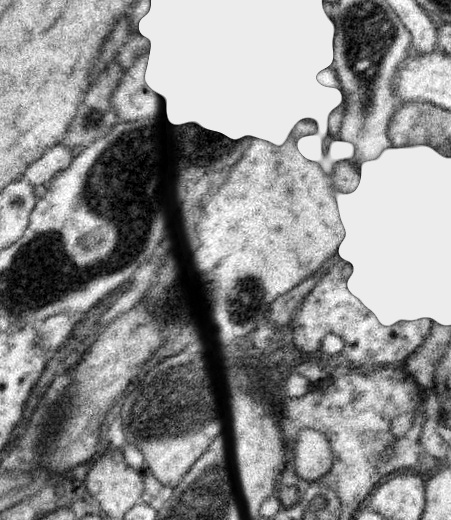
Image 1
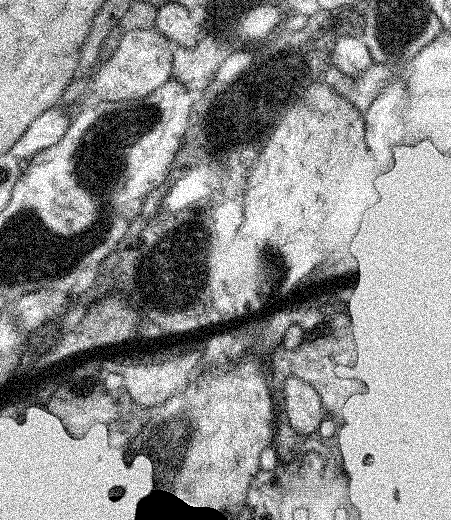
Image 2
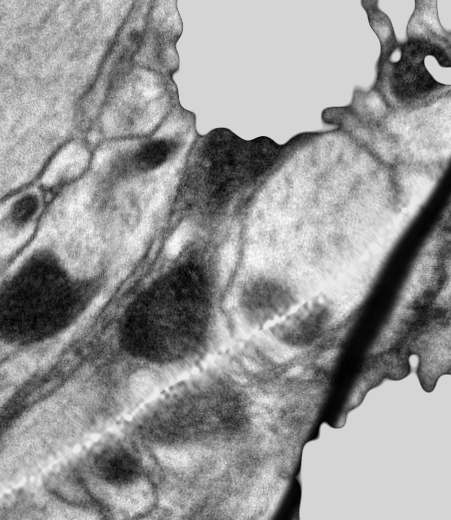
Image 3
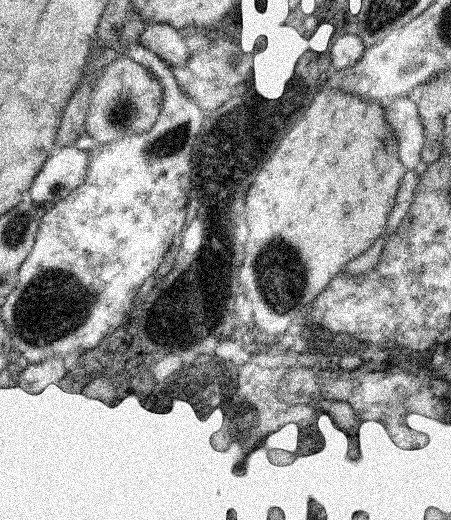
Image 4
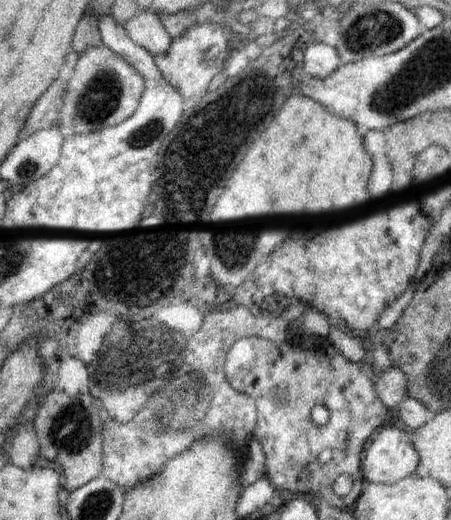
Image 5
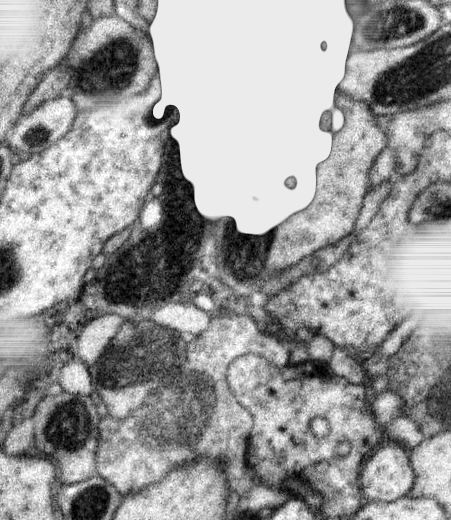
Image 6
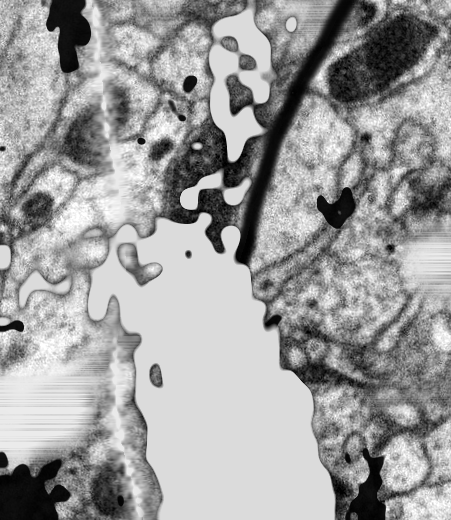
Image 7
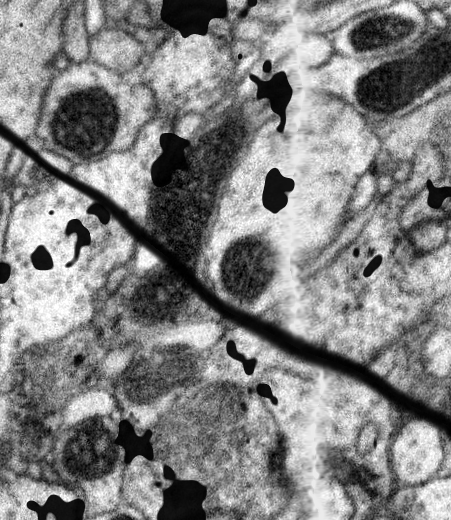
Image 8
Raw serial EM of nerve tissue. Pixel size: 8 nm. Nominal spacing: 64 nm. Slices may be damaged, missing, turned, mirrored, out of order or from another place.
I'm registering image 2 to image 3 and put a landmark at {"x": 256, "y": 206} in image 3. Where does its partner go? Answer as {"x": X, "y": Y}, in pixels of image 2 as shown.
{"x": 256, "y": 172}

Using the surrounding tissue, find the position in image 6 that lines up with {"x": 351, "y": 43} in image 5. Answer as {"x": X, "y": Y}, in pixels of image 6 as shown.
{"x": 367, "y": 35}

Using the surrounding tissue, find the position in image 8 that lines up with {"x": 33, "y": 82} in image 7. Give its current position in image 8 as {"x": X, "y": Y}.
{"x": 24, "y": 73}

